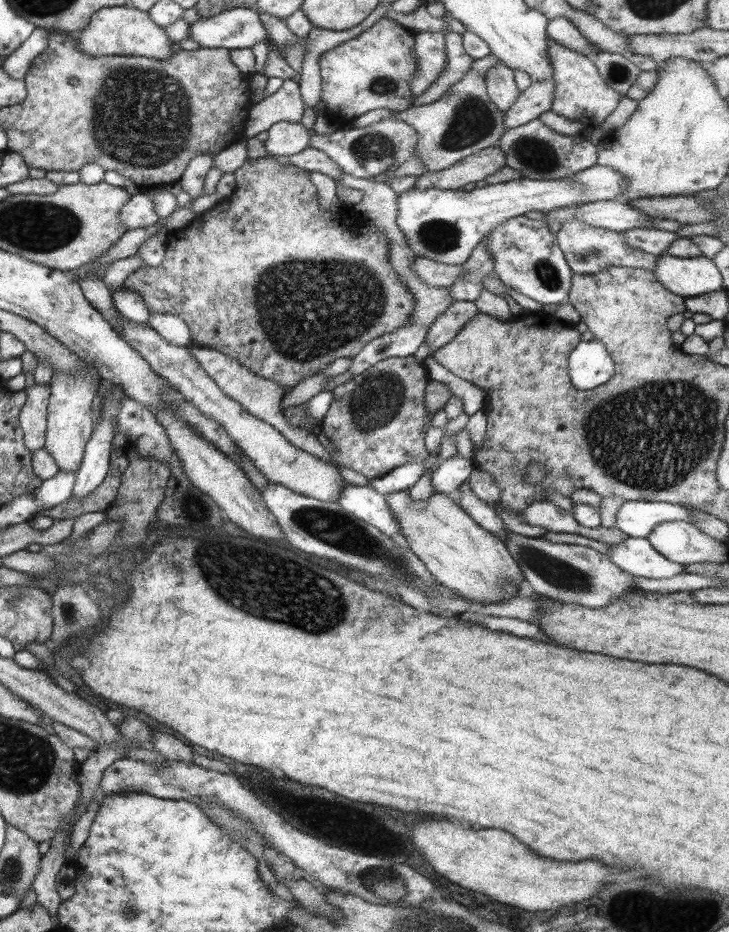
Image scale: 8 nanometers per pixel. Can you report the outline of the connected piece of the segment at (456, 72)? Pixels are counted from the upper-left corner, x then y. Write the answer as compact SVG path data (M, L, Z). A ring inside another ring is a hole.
M447 28L444 34L444 49L447 63L439 78L436 78L423 94L412 96L410 106L425 105L439 100L452 84L459 82L467 73L472 72L470 67L474 60L465 54L460 34Z

